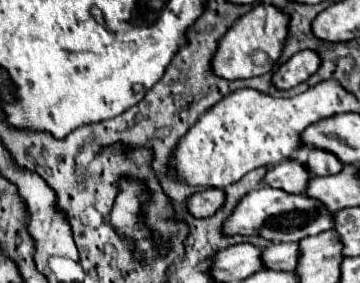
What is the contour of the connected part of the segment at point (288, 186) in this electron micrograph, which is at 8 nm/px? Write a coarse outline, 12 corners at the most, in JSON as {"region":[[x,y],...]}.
{"region":[[296,161],[268,169],[264,183],[286,193],[306,189],[308,171]]}

